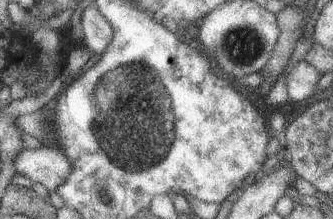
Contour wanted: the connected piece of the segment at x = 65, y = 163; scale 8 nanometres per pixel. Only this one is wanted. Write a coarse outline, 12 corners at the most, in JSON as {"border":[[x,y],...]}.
{"border":[[56,144],[27,147],[18,173],[57,192],[73,172]]}

